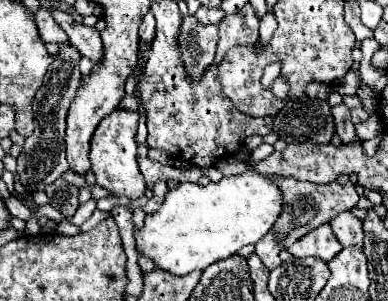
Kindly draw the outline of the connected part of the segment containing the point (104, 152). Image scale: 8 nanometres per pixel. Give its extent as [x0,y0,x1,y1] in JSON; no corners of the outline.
[91,108,145,198]

